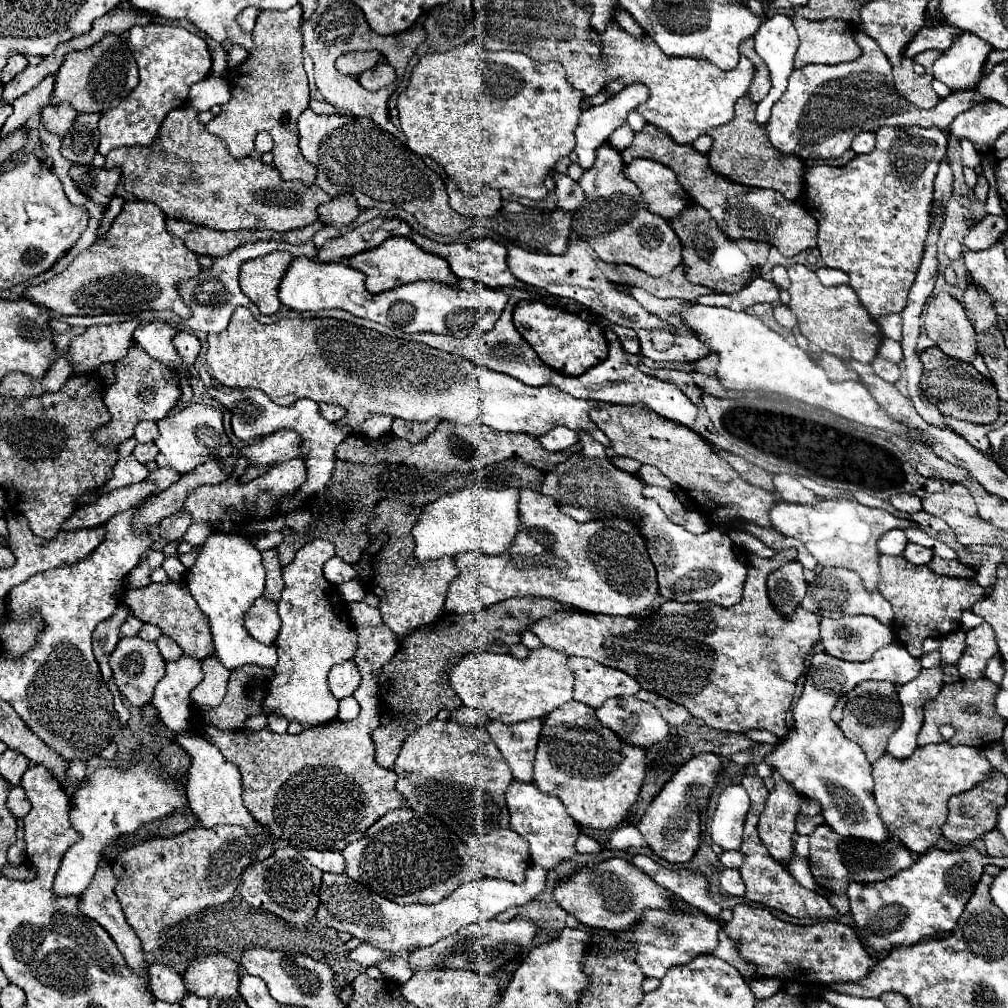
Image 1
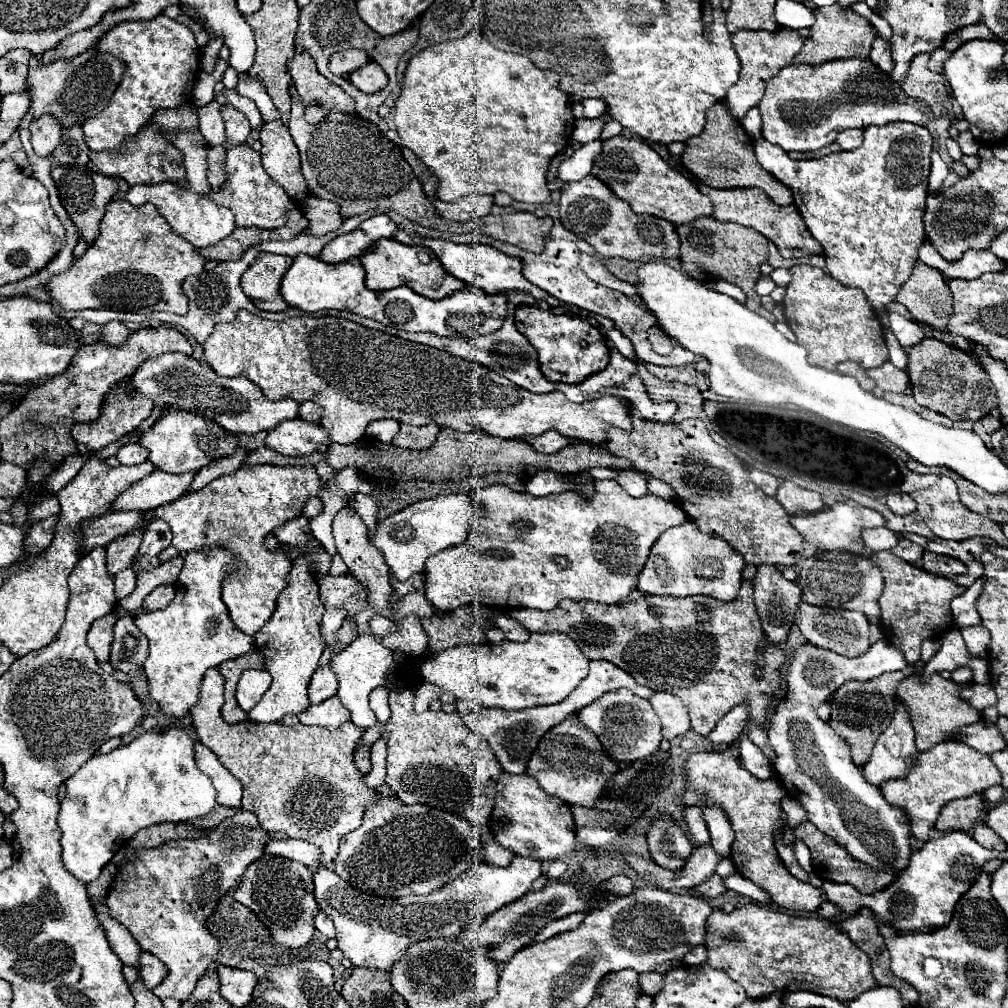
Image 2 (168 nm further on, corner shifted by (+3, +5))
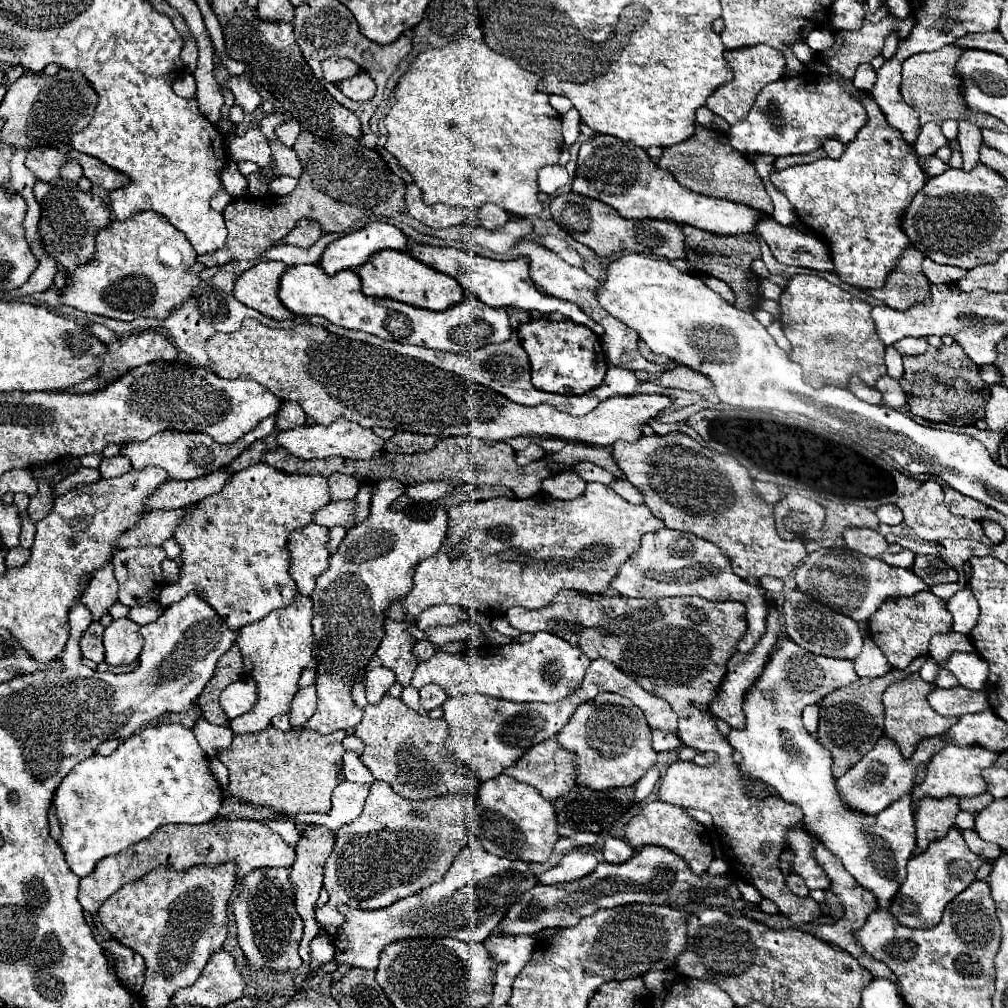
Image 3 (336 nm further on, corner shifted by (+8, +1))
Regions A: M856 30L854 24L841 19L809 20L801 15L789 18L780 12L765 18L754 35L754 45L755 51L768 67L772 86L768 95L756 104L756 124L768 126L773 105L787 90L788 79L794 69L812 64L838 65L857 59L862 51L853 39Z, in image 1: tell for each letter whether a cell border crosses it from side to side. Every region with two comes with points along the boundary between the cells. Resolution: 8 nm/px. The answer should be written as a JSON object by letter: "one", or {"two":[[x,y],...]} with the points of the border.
{"A":{"two":[[792,18],[792,25],[797,36],[797,47],[792,63],[794,68]]}}

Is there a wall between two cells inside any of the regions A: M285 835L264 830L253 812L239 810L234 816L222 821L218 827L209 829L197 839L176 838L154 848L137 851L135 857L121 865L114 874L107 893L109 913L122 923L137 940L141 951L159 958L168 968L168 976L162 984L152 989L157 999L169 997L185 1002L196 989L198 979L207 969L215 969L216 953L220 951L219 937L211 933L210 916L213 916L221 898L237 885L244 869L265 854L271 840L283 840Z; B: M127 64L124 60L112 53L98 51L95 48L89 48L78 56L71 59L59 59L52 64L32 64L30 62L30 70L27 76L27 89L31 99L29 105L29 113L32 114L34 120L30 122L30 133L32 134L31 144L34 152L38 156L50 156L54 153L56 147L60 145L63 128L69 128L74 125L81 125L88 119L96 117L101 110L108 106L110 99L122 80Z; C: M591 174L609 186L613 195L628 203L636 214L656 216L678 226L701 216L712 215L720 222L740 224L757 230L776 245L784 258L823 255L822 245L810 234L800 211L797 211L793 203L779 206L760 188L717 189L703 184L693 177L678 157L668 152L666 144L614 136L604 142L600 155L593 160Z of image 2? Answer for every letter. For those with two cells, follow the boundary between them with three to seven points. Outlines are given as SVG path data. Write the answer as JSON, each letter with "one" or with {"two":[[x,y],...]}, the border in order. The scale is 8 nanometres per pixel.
{"A":"one","B":{"two":[[34,119],[48,113],[63,127]]},"C":{"two":[[649,142],[672,167],[681,171],[709,199],[712,205],[712,214]]}}

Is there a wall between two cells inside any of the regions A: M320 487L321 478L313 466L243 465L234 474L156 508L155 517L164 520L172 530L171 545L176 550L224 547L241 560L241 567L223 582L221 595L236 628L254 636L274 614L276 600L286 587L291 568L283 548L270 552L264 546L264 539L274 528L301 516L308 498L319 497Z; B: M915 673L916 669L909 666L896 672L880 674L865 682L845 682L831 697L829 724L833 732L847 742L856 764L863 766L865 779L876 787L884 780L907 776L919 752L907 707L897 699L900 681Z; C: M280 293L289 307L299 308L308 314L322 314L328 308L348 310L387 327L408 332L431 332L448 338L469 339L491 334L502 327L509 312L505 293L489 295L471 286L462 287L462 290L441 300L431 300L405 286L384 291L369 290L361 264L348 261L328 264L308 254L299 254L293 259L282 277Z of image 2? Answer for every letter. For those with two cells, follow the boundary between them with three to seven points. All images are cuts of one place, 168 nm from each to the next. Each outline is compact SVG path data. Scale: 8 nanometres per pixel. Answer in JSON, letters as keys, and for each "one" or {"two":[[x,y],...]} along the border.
{"A":"one","B":{"two":[[898,702],[891,721],[875,740],[870,754],[863,765]]},"C":"one"}

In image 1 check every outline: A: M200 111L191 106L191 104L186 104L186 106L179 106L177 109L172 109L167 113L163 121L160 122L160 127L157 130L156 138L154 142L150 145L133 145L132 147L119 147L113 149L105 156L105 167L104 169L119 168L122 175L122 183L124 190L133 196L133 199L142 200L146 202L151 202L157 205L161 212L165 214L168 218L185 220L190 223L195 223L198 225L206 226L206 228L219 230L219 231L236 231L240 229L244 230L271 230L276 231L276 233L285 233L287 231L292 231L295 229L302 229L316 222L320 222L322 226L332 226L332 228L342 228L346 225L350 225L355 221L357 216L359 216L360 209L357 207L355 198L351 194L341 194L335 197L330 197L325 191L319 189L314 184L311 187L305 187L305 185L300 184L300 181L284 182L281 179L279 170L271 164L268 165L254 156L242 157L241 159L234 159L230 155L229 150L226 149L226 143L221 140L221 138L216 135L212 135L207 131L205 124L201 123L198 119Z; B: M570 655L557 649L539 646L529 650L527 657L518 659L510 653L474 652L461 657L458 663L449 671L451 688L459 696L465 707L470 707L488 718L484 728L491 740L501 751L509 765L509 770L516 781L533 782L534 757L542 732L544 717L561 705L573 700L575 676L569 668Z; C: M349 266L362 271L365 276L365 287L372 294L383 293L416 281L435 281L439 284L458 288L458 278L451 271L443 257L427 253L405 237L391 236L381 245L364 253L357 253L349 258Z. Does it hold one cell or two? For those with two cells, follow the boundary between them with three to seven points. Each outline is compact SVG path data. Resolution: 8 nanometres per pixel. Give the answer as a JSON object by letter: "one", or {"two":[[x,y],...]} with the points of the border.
{"A":{"two":[[332,198],[323,202],[316,209],[318,221]]},"B":{"two":[[543,718],[536,717],[518,722],[488,720]]},"C":"one"}

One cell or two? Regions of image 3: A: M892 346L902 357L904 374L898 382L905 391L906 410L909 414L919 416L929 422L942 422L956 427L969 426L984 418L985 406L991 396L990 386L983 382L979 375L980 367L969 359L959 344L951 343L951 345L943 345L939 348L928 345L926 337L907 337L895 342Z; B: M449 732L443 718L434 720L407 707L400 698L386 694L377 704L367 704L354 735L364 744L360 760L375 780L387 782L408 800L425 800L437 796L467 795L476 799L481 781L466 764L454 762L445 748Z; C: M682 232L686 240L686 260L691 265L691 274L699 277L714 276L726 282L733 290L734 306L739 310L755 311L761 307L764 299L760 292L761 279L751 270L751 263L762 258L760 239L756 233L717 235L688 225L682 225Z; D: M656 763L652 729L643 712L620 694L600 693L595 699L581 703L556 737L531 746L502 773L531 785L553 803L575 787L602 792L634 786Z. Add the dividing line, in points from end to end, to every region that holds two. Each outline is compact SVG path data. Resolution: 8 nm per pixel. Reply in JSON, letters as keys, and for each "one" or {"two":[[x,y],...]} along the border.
{"A":{"two":[[928,345],[918,355],[904,355],[902,357]]},"B":"one","C":"one","D":{"two":[[556,737],[556,741],[573,755],[575,767],[574,783],[576,786]]}}

